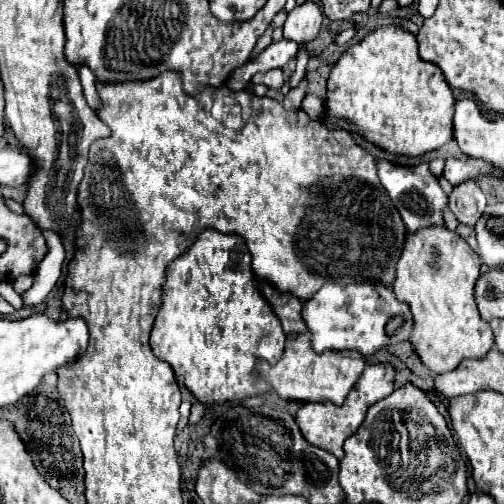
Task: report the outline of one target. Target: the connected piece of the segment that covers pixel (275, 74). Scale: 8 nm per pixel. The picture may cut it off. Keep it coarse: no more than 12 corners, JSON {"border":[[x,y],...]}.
{"border":[[270,69],[252,77],[254,85],[264,83],[280,89],[284,83],[282,69]]}

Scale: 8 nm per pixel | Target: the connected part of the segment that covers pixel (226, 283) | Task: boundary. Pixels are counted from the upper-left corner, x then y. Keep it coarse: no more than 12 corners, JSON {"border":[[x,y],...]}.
{"border":[[244,237],[168,265],[150,345],[204,405],[284,353]]}

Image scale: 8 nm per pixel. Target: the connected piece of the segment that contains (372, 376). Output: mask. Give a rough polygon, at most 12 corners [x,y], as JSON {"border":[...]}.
{"border":[[390,363],[368,365],[344,405],[304,403],[302,435],[344,457],[372,403],[394,391]]}

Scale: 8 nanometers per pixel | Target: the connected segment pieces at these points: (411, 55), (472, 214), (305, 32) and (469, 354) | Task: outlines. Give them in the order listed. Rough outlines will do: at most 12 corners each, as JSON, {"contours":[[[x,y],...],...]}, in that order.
{"contours":[[[396,25],[328,77],[330,129],[408,157],[454,137],[450,85]],[[476,181],[452,187],[448,207],[460,223],[474,225],[486,195]],[[314,1],[296,5],[284,37],[308,43],[318,35],[322,9]],[[406,231],[392,287],[412,345],[432,373],[494,343],[460,235]]]}

